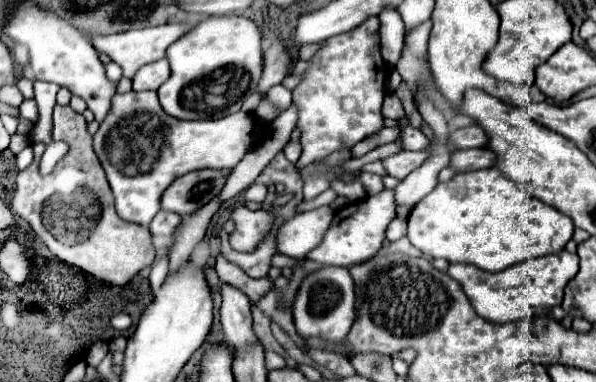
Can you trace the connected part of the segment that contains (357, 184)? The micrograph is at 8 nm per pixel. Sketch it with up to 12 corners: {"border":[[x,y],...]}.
{"border":[[352,172],[350,182],[334,180],[332,188],[338,196],[352,202],[366,198],[362,182]]}

